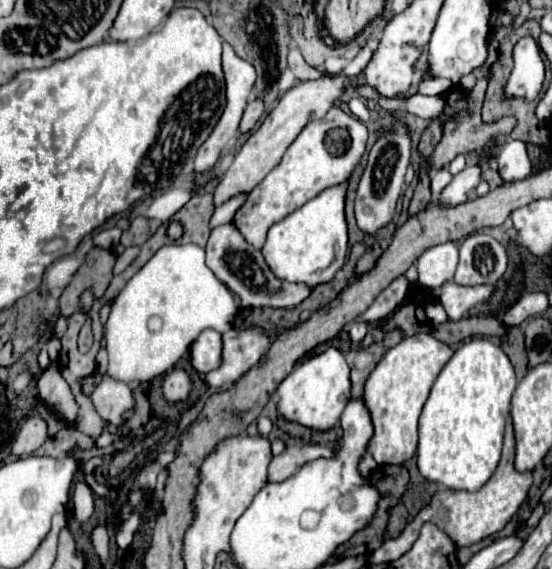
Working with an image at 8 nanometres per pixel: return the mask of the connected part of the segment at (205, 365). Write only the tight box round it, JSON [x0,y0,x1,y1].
[190,329,222,373]

